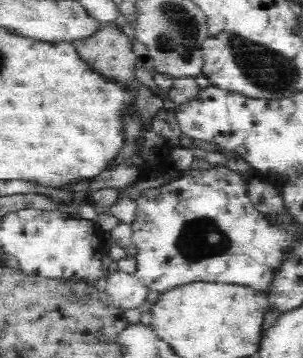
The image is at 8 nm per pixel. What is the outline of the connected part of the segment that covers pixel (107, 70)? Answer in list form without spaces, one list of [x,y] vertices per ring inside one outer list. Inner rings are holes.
[[[114,21],[101,22],[91,36],[73,40],[72,43],[79,56],[83,56],[83,60],[87,60],[87,64],[97,72],[121,84],[136,82],[133,45]]]

